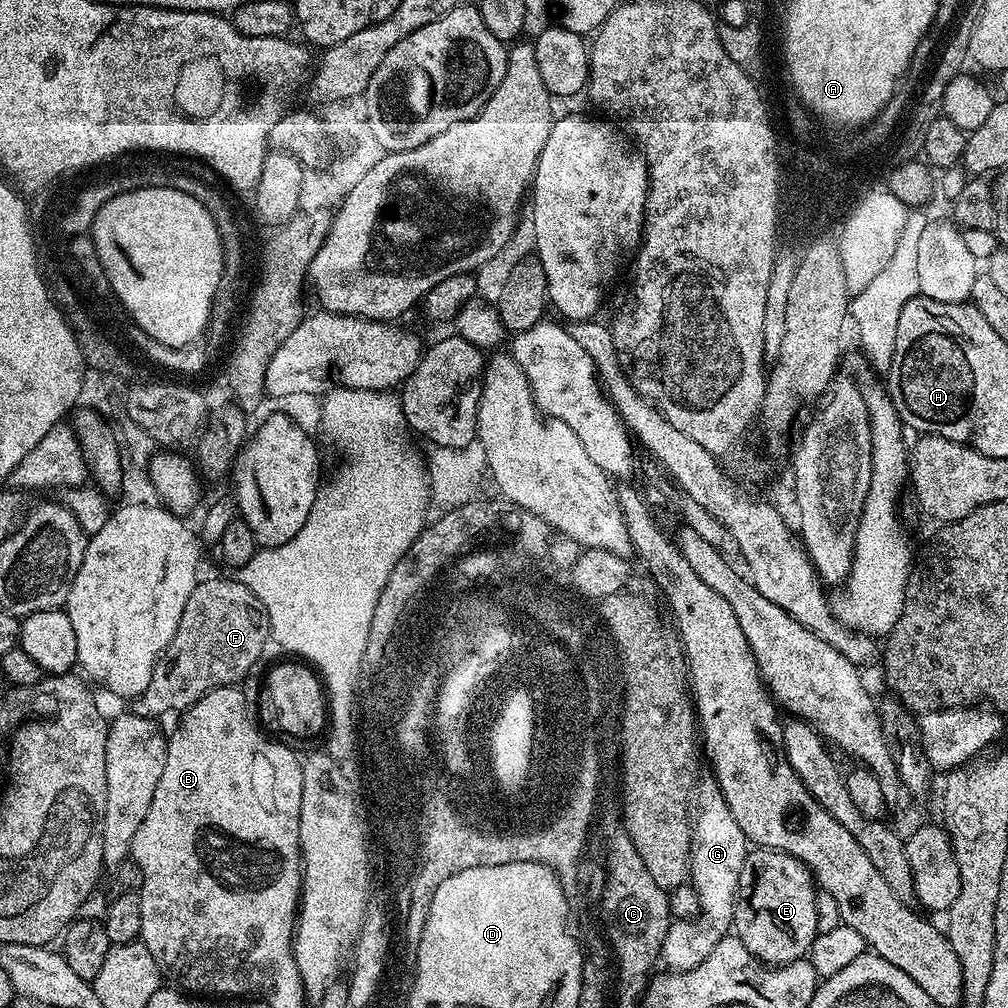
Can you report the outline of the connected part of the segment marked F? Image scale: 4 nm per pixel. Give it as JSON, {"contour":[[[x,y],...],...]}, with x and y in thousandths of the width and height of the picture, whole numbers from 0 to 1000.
{"contour":[[[212,573],[195,576],[188,587],[180,616],[170,634],[169,641],[154,659],[149,678],[139,690],[129,698],[129,704],[137,711],[160,712],[167,706],[180,707],[194,698],[208,685],[237,680],[259,653],[264,637],[267,638],[269,623],[260,597],[236,573]]]}

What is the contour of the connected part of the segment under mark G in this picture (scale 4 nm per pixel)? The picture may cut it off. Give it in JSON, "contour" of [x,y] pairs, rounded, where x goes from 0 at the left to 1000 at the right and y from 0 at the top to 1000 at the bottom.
{"contour":[[[687,817],[685,876],[691,889],[693,906],[688,912],[666,914],[654,949],[660,961],[680,964],[691,960],[696,955],[696,950],[704,950],[704,942],[708,942],[711,935],[723,928],[730,898],[732,871],[743,844],[744,834],[736,827],[736,819],[732,819],[730,827],[730,823],[718,825]]]}

